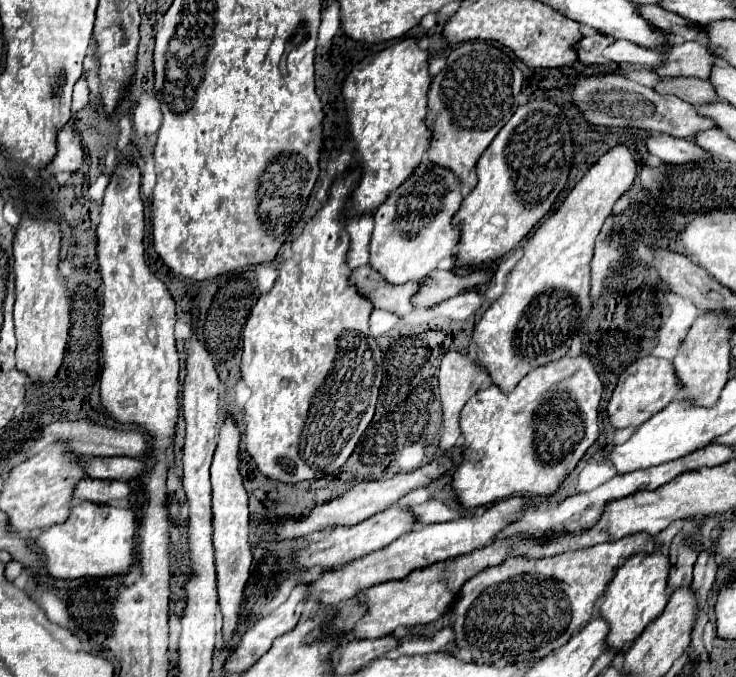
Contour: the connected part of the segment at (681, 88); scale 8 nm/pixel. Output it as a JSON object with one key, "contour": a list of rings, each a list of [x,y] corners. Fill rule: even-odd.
{"contour":[[[678,76],[678,78],[662,78],[654,90],[658,94],[672,94],[678,96],[680,100],[692,104],[692,106],[700,106],[700,104],[708,104],[708,102],[716,102],[716,94],[714,88],[708,80],[700,80],[700,78],[686,78],[686,76]]]}

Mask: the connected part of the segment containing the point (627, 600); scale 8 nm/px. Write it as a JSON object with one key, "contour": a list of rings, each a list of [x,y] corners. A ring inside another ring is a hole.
{"contour":[[[658,548],[654,554],[636,554],[634,558],[628,558],[624,566],[616,570],[616,576],[606,590],[606,602],[600,608],[600,618],[604,618],[610,626],[610,632],[606,636],[608,650],[622,654],[644,632],[644,628],[662,614],[662,610],[666,608],[668,568],[668,556],[662,548]]]}

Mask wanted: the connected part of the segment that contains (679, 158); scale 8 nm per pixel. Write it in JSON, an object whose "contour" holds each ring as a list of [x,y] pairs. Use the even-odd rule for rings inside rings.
{"contour":[[[652,134],[646,138],[646,150],[652,156],[658,156],[664,162],[670,164],[686,164],[696,162],[700,156],[706,156],[706,152],[696,146],[692,140],[684,138],[670,138],[668,134]]]}

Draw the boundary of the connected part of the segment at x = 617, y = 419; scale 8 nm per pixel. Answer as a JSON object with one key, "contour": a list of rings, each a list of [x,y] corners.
{"contour":[[[646,356],[646,358],[638,358],[632,366],[628,366],[620,374],[606,412],[614,428],[628,428],[628,426],[638,428],[648,418],[652,418],[656,412],[666,408],[670,400],[682,398],[682,394],[684,392],[682,392],[682,386],[676,382],[672,362],[664,358],[656,358],[656,356]]]}

